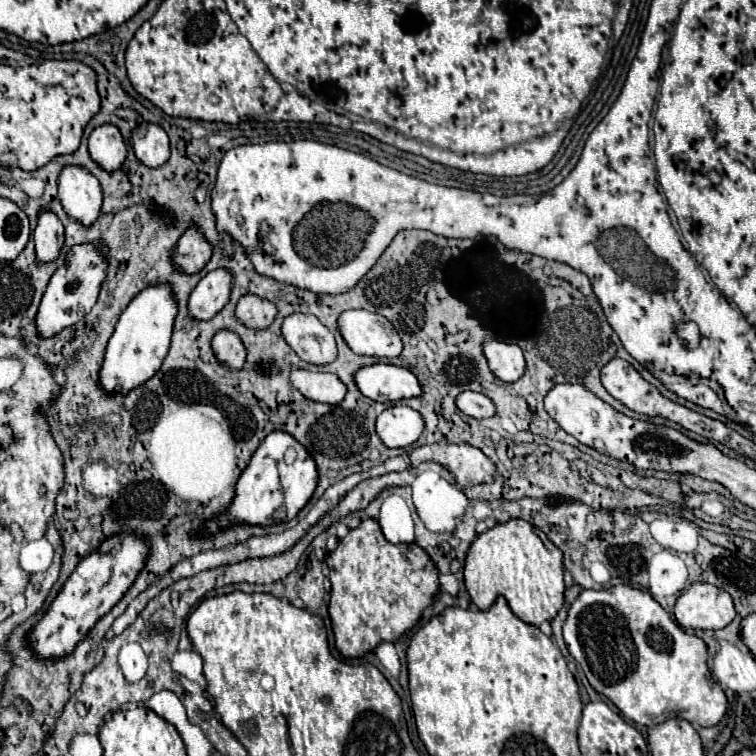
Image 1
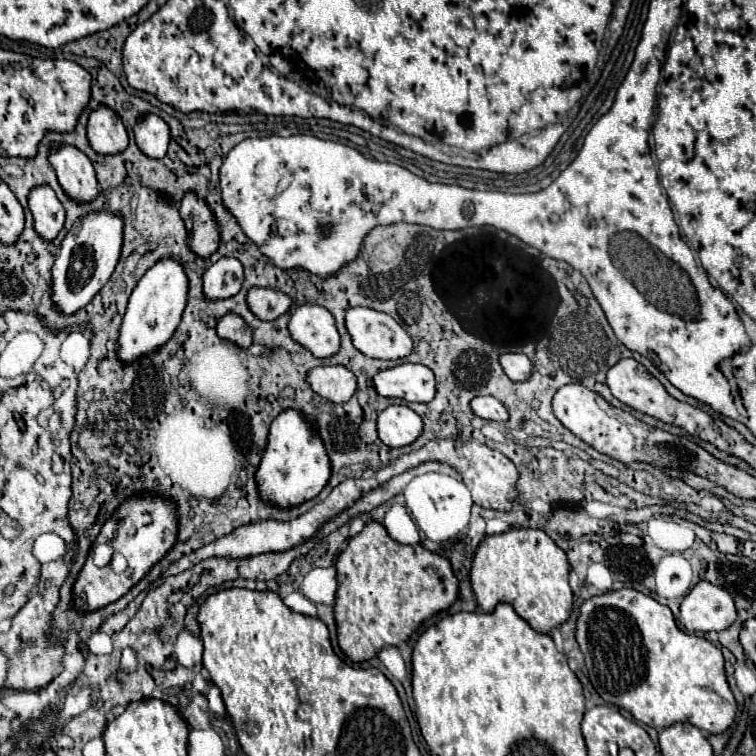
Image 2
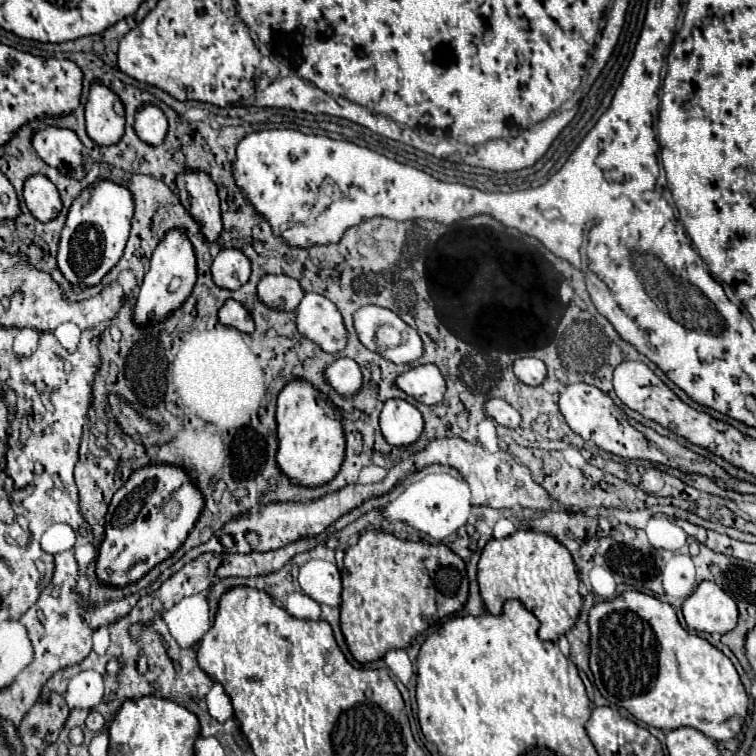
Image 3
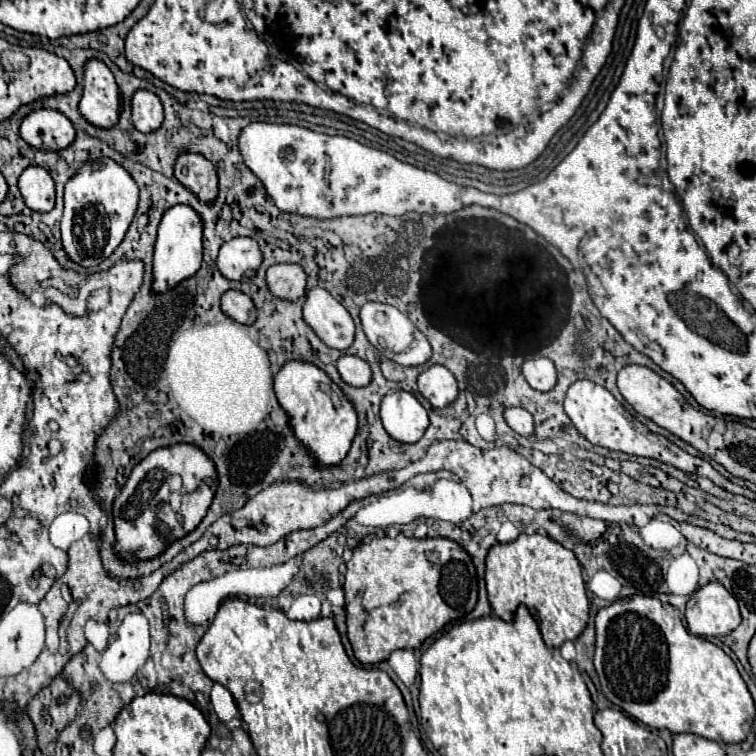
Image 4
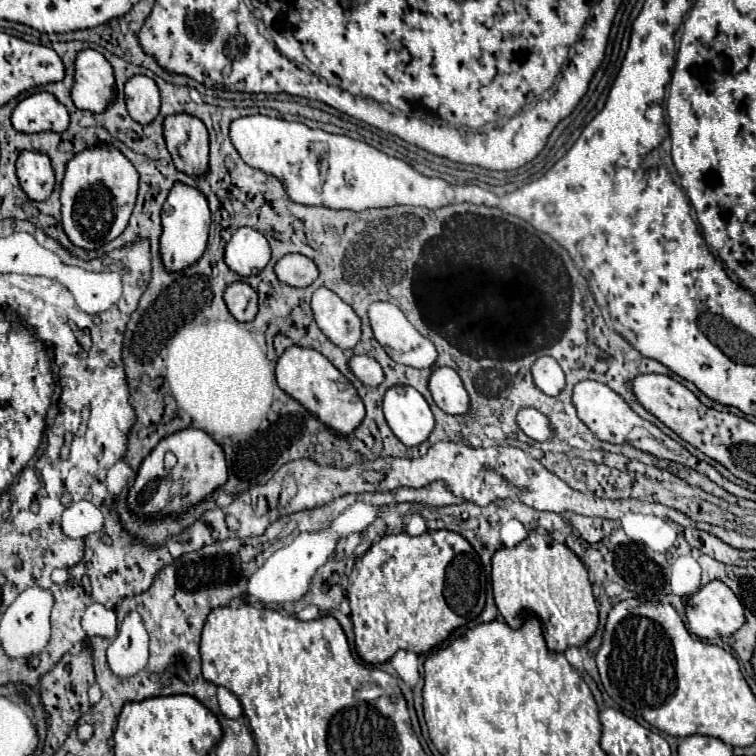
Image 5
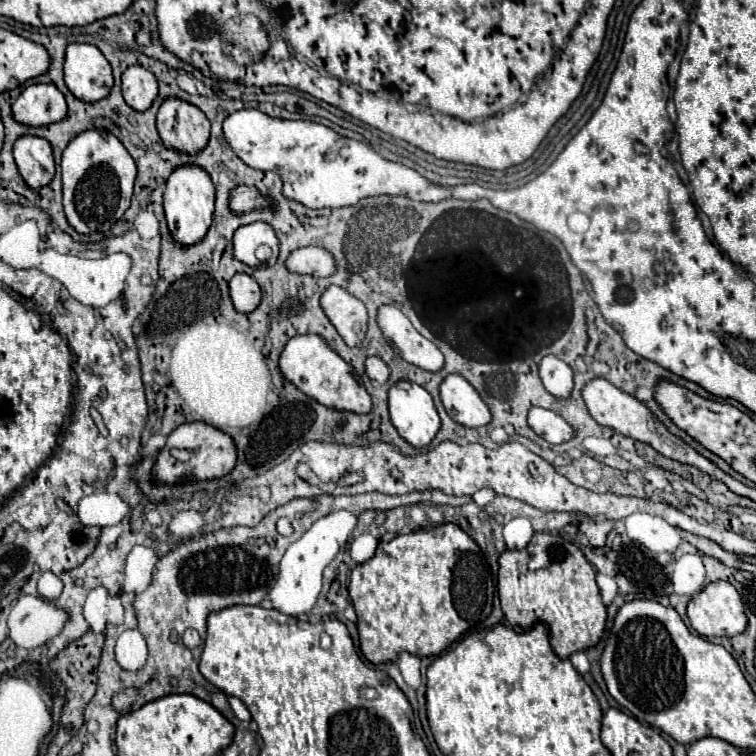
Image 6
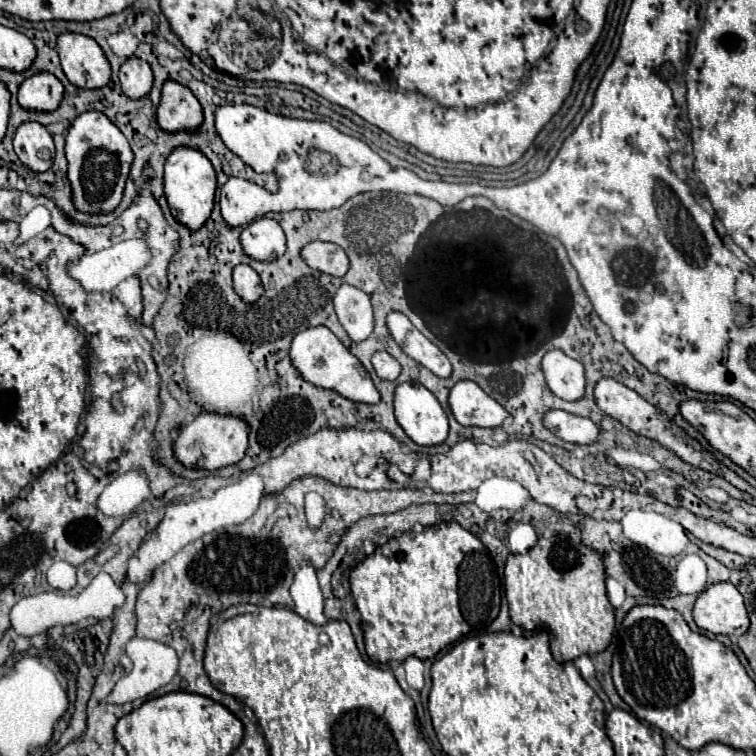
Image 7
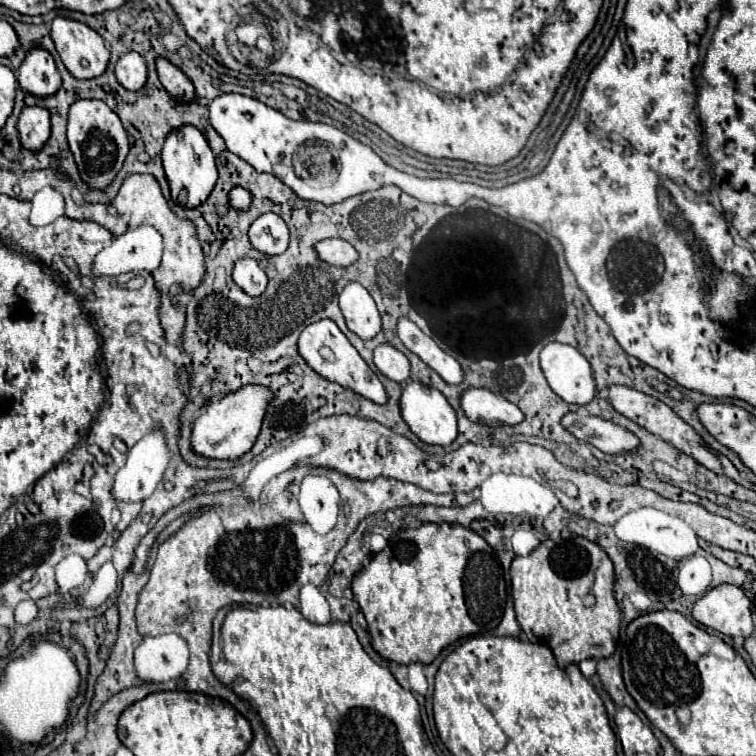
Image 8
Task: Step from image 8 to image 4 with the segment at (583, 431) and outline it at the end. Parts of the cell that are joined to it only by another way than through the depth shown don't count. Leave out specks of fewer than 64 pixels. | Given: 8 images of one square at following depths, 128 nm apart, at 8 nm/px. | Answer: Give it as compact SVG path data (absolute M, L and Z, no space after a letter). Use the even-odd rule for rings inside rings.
M506 408L504 410L504 420L520 436L532 436L534 434L532 414L526 412L524 408Z

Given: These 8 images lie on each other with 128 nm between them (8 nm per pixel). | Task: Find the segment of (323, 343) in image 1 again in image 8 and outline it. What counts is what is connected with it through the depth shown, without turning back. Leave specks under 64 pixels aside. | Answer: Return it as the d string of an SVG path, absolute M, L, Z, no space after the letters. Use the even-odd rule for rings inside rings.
M350 282L342 294L340 294L340 310L344 314L346 326L350 332L360 336L362 340L374 338L380 330L380 314L376 310L376 304L366 288L362 288L358 282Z

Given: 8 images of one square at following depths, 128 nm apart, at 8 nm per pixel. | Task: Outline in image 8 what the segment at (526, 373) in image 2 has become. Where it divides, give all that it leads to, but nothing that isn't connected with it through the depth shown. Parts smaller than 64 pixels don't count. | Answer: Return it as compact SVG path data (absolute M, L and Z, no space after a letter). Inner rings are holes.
M546 344L540 354L542 372L550 388L566 402L588 404L596 394L590 362L568 344Z

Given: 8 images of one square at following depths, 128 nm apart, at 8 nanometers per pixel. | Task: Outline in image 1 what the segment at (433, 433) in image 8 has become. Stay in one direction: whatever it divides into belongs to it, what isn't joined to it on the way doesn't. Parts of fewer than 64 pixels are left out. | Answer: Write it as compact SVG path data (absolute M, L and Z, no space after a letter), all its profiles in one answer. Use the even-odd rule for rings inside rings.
M396 404L378 416L376 432L388 448L404 448L420 438L424 432L424 420L414 408Z

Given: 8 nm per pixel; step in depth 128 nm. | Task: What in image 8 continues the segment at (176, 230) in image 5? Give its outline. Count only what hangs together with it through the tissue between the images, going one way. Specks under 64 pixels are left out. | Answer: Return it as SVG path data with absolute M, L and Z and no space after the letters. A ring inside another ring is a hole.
M184 126L184 128L168 134L164 148L162 148L162 162L164 162L164 172L168 178L172 200L176 204L180 204L184 208L198 208L200 204L204 204L204 200L208 200L208 196L216 184L218 172L216 172L214 154L212 154L204 134L198 128Z

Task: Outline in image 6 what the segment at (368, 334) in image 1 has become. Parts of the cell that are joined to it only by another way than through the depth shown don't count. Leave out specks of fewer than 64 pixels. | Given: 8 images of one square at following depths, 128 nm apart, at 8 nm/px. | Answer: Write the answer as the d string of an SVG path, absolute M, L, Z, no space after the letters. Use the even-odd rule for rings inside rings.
M388 304L378 308L378 326L384 340L388 340L406 362L432 372L444 366L444 356L436 344L426 340L396 306Z

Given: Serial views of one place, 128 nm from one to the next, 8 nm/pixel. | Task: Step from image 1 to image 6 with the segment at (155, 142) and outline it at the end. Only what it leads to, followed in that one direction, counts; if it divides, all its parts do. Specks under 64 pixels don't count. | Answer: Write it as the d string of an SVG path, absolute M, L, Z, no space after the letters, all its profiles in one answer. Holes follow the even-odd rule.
M130 66L122 74L122 96L132 110L148 110L158 96L156 76L142 66Z

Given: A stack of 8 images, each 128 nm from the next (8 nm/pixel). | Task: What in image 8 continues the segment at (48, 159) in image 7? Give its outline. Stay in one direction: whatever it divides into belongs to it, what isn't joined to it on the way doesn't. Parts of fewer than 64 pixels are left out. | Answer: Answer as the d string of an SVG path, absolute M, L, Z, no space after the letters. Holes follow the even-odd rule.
M24 108L18 120L20 144L24 148L32 148L32 152L40 152L50 136L50 112L44 108Z

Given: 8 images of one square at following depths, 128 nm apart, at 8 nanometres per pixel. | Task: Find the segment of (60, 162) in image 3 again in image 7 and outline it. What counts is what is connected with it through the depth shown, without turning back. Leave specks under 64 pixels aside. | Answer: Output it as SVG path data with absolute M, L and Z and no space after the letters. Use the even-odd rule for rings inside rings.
M48 72L26 78L18 90L18 104L28 112L54 112L64 98L60 80Z

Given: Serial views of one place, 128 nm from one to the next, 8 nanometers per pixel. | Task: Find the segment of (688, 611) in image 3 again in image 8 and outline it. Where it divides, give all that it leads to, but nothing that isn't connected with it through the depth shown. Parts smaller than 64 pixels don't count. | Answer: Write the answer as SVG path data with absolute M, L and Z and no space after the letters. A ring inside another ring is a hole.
M720 584L706 592L694 604L694 620L706 628L722 632L726 636L750 636L752 616L750 600L734 584Z

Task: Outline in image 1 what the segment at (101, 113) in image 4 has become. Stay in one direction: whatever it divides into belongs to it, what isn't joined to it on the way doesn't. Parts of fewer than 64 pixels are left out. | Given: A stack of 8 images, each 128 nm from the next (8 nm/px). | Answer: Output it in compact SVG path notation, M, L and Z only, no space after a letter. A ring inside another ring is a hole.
M104 124L90 134L90 158L106 172L116 172L126 160L126 144L116 126Z

